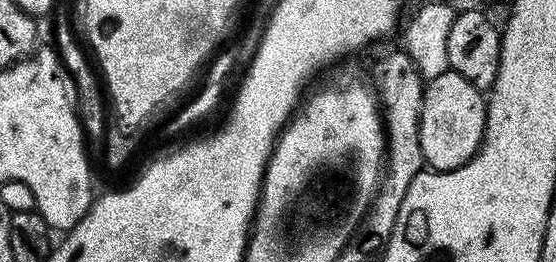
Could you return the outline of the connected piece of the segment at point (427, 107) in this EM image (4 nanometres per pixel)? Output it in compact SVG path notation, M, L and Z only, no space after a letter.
M448 68L442 69L442 74L437 74L433 79L425 82L423 104L419 116L419 148L424 165L433 172L454 170L467 164L481 148L481 138L485 135L485 108L486 95L471 80L463 80L455 71Z

